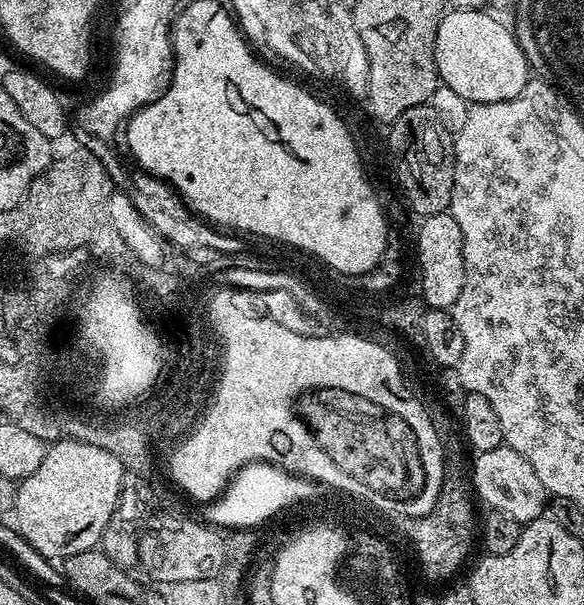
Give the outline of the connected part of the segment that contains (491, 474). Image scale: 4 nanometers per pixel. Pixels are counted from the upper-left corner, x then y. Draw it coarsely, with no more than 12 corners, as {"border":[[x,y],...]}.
{"border":[[518,450],[479,453],[475,495],[521,522],[545,515],[550,493]]}

